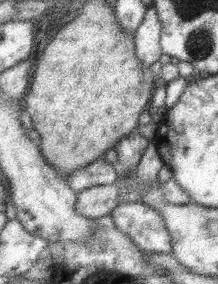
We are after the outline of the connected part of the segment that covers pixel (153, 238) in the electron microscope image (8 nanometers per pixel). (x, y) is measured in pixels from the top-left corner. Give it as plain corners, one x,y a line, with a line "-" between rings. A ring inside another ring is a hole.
139,201
119,203
111,216
115,226
127,234
142,251
172,255
171,236
163,216
155,208

